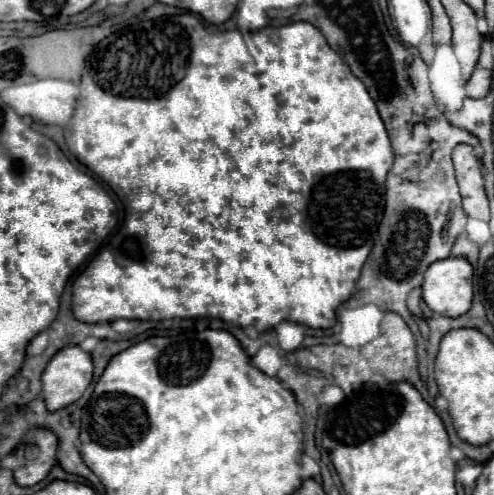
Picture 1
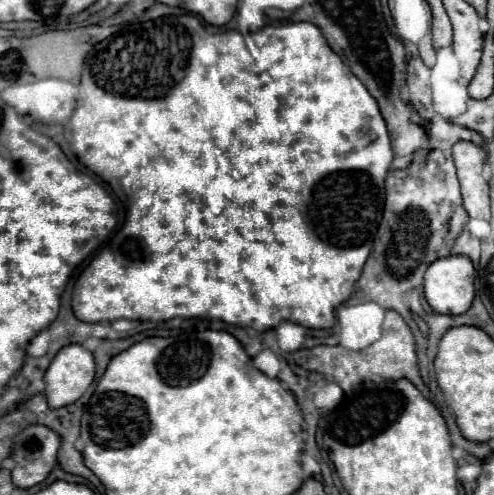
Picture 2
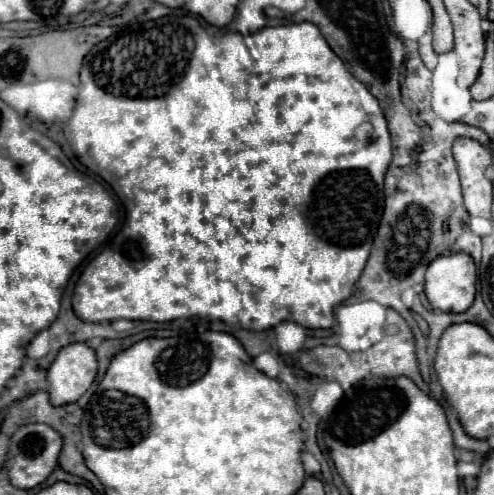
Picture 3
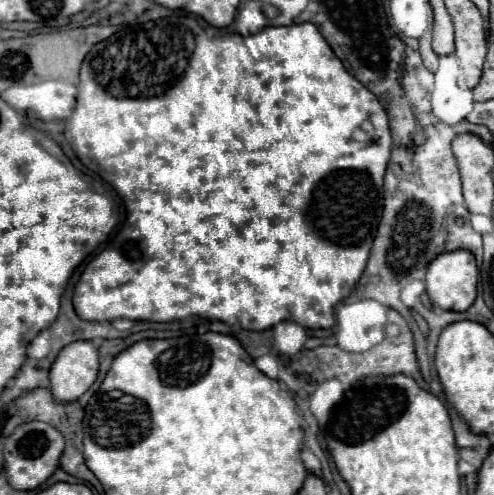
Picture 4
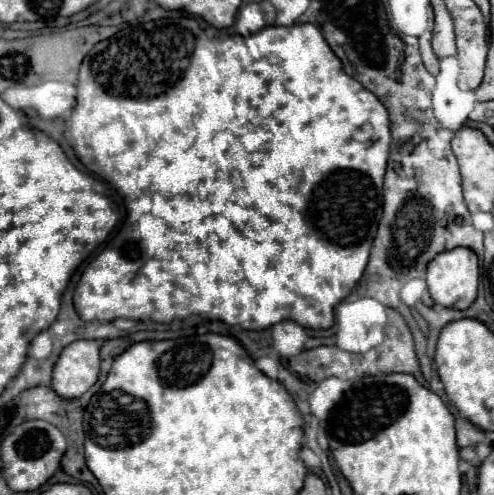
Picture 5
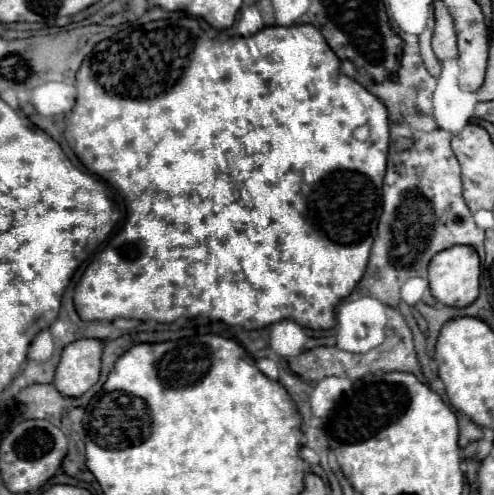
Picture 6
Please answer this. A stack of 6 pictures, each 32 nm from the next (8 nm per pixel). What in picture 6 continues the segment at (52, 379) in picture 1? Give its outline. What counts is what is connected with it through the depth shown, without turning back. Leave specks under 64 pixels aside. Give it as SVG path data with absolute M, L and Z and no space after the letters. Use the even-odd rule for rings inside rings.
M94 338L68 344L60 356L54 376L54 388L62 396L78 398L88 392L100 376L102 342Z

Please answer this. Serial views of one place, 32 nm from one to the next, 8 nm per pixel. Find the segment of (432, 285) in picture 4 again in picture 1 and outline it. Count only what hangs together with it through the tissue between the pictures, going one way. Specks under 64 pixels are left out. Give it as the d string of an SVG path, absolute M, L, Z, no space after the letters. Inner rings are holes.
M444 258L428 266L422 298L438 316L458 318L472 304L472 266L466 258Z

